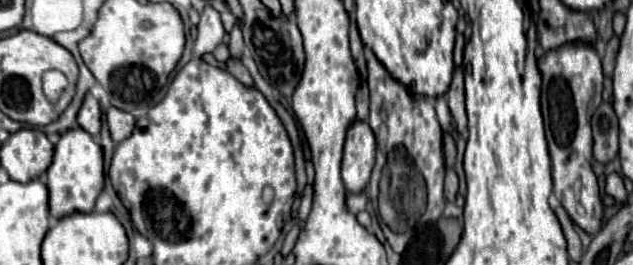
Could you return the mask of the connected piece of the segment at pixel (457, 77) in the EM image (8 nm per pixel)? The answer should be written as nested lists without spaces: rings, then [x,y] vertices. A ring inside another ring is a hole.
[[[455,67],[453,83],[451,83],[447,95],[449,95],[449,107],[451,107],[451,115],[455,119],[457,131],[463,133],[465,127],[467,127],[467,115],[465,115],[465,89],[463,89],[463,71],[461,71],[461,67]]]

